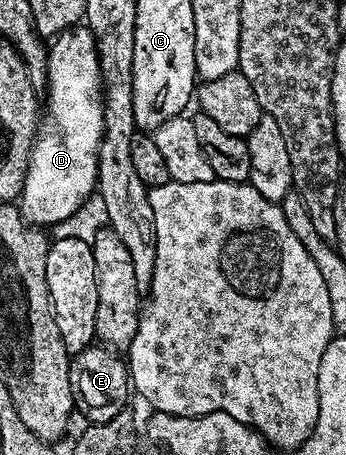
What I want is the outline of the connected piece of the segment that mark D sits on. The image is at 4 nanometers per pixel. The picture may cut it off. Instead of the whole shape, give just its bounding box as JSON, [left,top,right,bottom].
[19,23,103,227]

